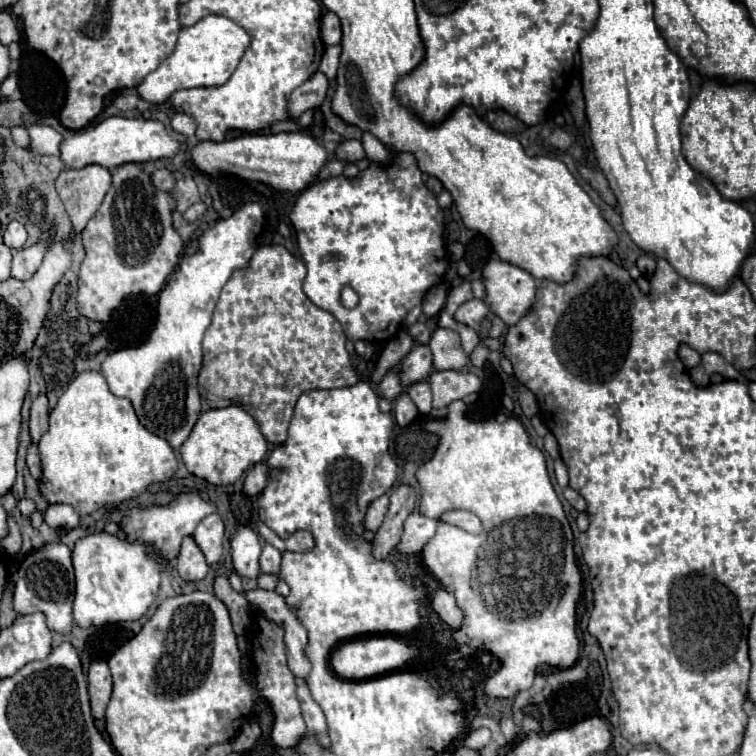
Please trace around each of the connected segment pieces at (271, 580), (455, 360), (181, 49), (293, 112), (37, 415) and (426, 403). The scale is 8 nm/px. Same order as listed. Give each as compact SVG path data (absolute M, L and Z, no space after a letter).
M262 573L262 575L258 577L258 587L272 591L272 589L278 585L278 581L280 581L280 577L278 577L276 573Z
M436 329L430 343L428 343L432 355L434 355L434 369L464 369L468 365L468 355L462 349L460 335L452 329Z
M208 15L200 19L196 25L180 29L172 55L166 61L162 61L158 69L144 77L144 81L138 85L138 93L142 99L150 103L164 103L170 99L174 91L180 89L220 87L230 79L250 43L252 35L244 27L240 27L228 17Z
M316 71L316 75L312 75L312 79L308 79L304 85L300 85L298 89L292 91L290 99L288 99L288 115L290 119L298 121L298 117L310 109L316 107L324 101L328 89L328 79L324 77L324 73Z
M40 395L30 409L30 435L32 435L32 443L36 445L40 441L40 437L48 431L48 399L46 395Z
M420 381L420 383L414 383L408 387L406 391L412 399L412 403L418 407L420 413L430 413L432 409L432 391L430 391L430 385L426 381Z

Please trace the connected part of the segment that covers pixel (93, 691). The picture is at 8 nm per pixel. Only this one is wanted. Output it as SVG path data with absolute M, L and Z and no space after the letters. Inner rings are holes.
M92 661L88 669L88 693L92 703L92 715L96 719L104 717L106 705L112 693L112 677L106 661Z

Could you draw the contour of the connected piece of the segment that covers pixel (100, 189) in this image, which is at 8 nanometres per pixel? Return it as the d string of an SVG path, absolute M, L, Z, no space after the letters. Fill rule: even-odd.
M86 165L82 169L66 167L60 171L56 179L56 191L66 207L74 233L82 233L110 187L112 175L100 165Z

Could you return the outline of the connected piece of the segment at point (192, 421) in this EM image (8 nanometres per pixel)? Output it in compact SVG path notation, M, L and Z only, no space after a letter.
M244 203L232 217L218 219L206 229L198 239L198 251L190 257L182 257L180 265L160 291L158 317L148 339L136 347L124 347L110 353L102 363L102 373L110 391L130 399L138 421L174 449L188 439L200 417L198 373L204 361L202 339L212 321L220 291L236 271L246 271L250 267L250 259L256 251L252 243L256 219L252 215L262 215L260 205Z

